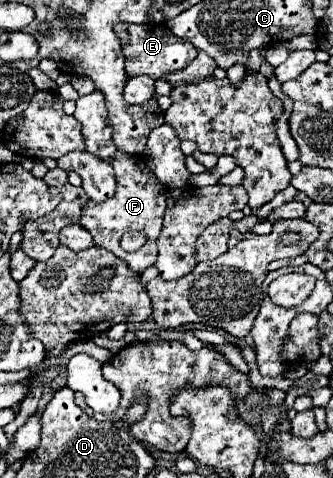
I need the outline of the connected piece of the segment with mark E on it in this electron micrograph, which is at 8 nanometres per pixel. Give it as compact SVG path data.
M148 21L144 25L122 23L114 31L118 33L118 37L122 41L128 77L148 75L152 79L160 79L164 73L178 71L178 69L186 67L186 63L190 63L198 55L196 47L190 41L172 35L172 31L166 25L160 25L160 23L154 23L154 21Z

